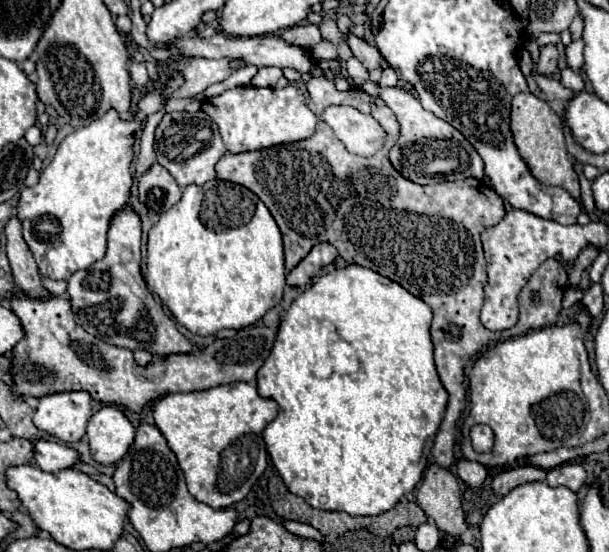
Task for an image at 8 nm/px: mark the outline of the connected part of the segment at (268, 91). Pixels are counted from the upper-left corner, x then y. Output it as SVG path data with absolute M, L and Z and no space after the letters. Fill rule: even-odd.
M287 84L281 90L255 86L229 88L219 96L207 98L201 104L201 110L215 120L227 152L231 154L305 140L315 134L315 124L319 122L317 116L309 110L303 90L293 84Z

